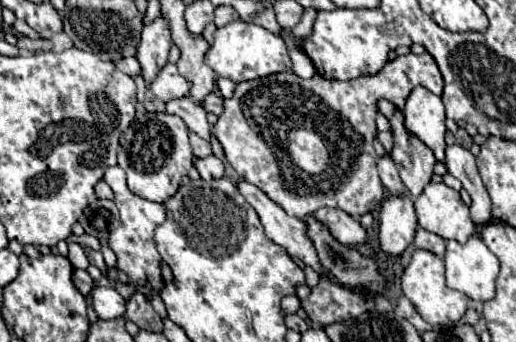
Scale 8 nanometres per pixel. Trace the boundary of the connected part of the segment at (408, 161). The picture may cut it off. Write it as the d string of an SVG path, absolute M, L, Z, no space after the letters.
M397 109L397 113L391 117L391 131L395 137L391 159L399 171L401 181L409 189L409 195L417 197L423 193L423 187L431 181L435 155L403 127L401 109Z

